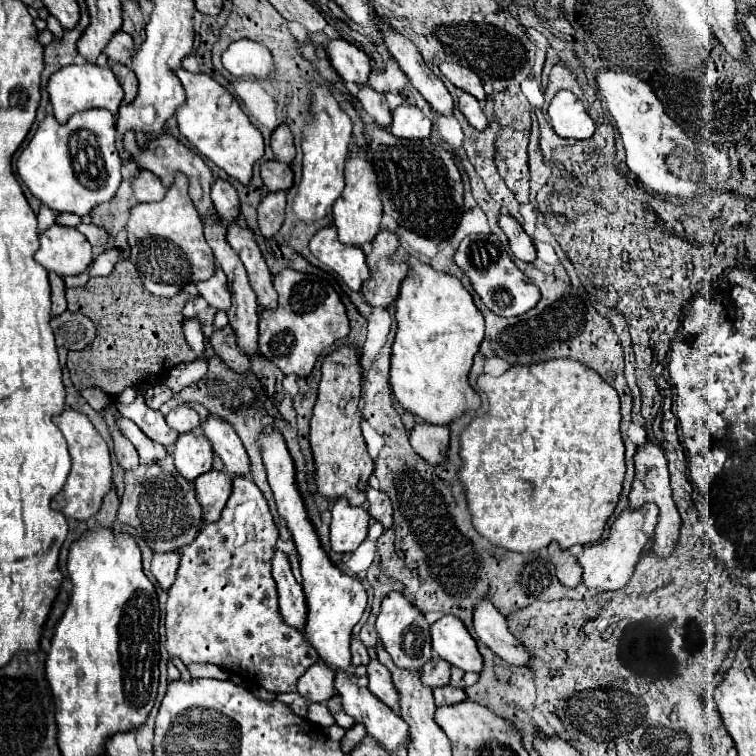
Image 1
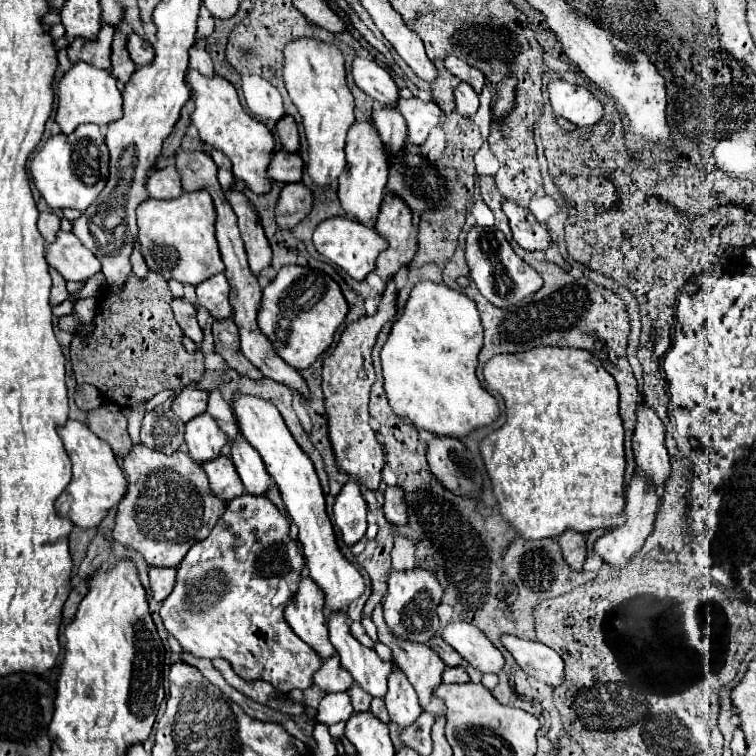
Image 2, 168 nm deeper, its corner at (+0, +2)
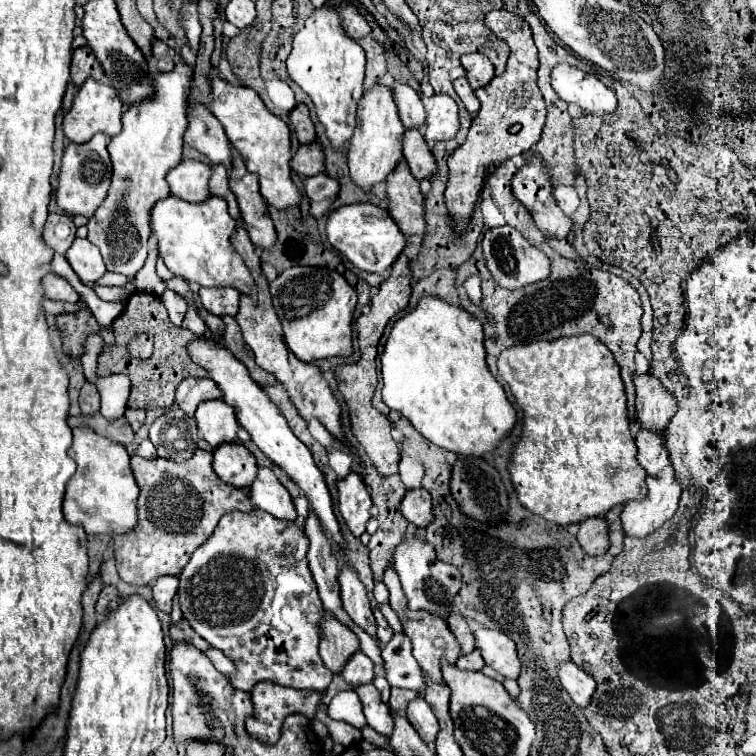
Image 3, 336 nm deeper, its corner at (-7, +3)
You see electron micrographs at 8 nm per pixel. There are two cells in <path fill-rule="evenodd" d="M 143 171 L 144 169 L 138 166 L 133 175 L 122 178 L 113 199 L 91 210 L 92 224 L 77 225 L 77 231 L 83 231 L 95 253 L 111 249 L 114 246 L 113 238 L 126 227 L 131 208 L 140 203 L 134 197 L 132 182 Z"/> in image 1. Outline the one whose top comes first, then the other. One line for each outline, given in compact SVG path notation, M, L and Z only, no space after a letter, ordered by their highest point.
M138 166L137 171L133 175L125 177L125 179L122 178L113 199L97 205L90 212L92 224L105 228L110 234L108 243L106 243L106 250L114 246L113 238L126 227L131 208L140 203L134 197L132 182L143 171L144 169Z
M79 224L76 228L77 231L83 231L83 235L85 235L95 253L104 251L108 238L110 238L110 234L105 228L95 224Z

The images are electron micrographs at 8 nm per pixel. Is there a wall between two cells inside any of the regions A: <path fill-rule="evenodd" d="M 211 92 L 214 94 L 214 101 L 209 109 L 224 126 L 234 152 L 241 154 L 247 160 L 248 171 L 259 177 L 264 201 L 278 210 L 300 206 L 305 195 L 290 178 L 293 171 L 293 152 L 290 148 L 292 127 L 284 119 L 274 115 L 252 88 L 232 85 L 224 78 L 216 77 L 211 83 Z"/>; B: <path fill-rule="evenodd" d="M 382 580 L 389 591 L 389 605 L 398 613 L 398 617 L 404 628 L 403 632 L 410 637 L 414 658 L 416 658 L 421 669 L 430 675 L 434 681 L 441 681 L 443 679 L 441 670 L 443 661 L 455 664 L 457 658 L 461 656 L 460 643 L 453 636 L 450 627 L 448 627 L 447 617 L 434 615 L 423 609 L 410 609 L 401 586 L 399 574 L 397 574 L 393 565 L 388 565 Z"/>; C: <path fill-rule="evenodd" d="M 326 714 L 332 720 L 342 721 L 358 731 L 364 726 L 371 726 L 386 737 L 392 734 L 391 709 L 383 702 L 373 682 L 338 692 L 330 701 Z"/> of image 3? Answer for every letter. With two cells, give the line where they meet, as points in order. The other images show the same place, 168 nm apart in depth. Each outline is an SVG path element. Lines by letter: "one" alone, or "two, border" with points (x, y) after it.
A: one
B: one
C: two, border (353, 689), (361, 701), (367, 725)

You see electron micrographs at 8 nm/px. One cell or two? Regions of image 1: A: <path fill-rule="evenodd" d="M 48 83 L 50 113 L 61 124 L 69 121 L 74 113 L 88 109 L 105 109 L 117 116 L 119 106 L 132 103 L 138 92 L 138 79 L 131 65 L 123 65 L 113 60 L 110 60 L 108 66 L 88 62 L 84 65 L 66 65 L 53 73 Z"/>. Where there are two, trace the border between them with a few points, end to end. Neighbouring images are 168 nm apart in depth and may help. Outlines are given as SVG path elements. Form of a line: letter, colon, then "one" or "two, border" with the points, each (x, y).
A: two, border (108, 66), (122, 89), (123, 102)

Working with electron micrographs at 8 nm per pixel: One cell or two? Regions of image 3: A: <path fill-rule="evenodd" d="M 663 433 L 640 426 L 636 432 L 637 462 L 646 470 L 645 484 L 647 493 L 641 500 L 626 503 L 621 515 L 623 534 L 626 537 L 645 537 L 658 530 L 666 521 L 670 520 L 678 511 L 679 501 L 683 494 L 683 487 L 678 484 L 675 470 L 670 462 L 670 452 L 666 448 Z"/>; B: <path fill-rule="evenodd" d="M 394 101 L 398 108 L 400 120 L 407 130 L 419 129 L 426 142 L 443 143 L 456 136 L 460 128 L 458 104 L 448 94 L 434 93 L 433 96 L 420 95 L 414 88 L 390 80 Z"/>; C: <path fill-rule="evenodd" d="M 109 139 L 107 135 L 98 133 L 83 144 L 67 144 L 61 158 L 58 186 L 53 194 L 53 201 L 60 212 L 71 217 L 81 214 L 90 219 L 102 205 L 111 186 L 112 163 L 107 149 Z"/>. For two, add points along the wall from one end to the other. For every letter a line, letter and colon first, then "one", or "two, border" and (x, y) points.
A: one
B: two, border (421, 95), (420, 98), (425, 109), (426, 118), (420, 130)
C: one

